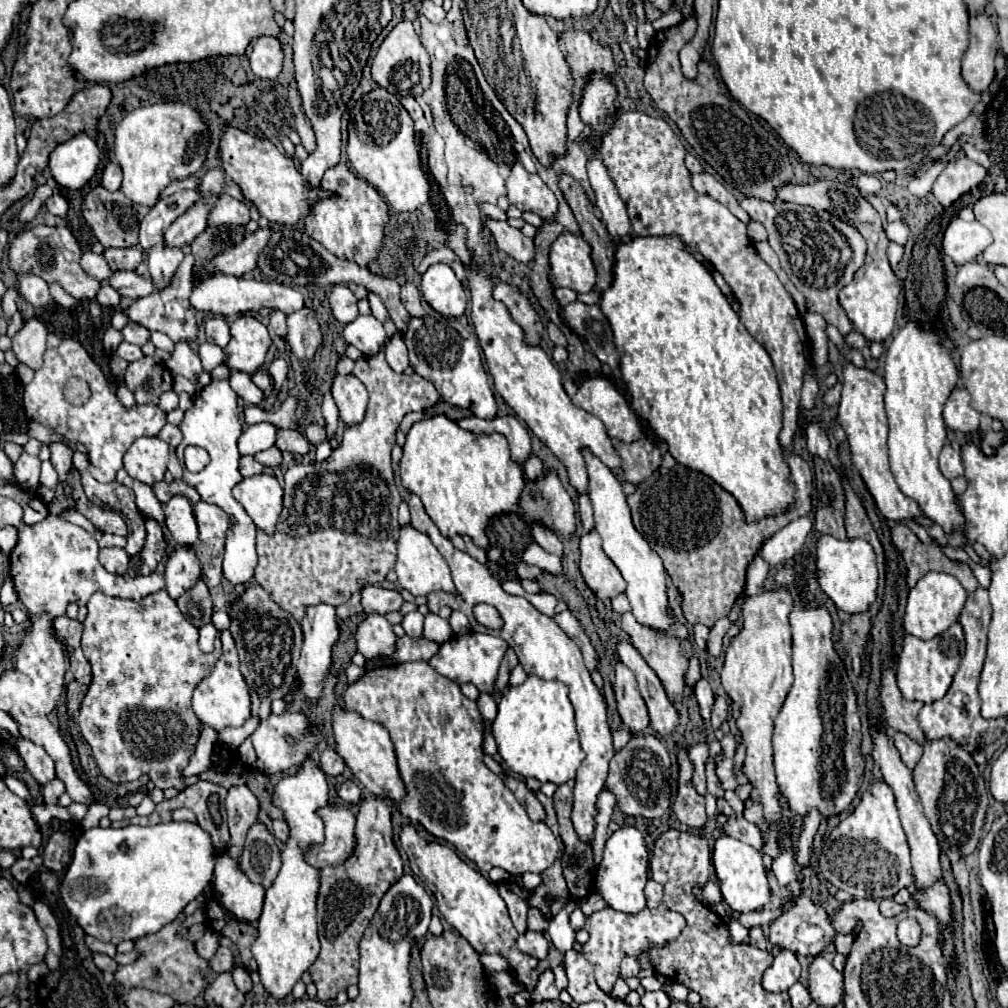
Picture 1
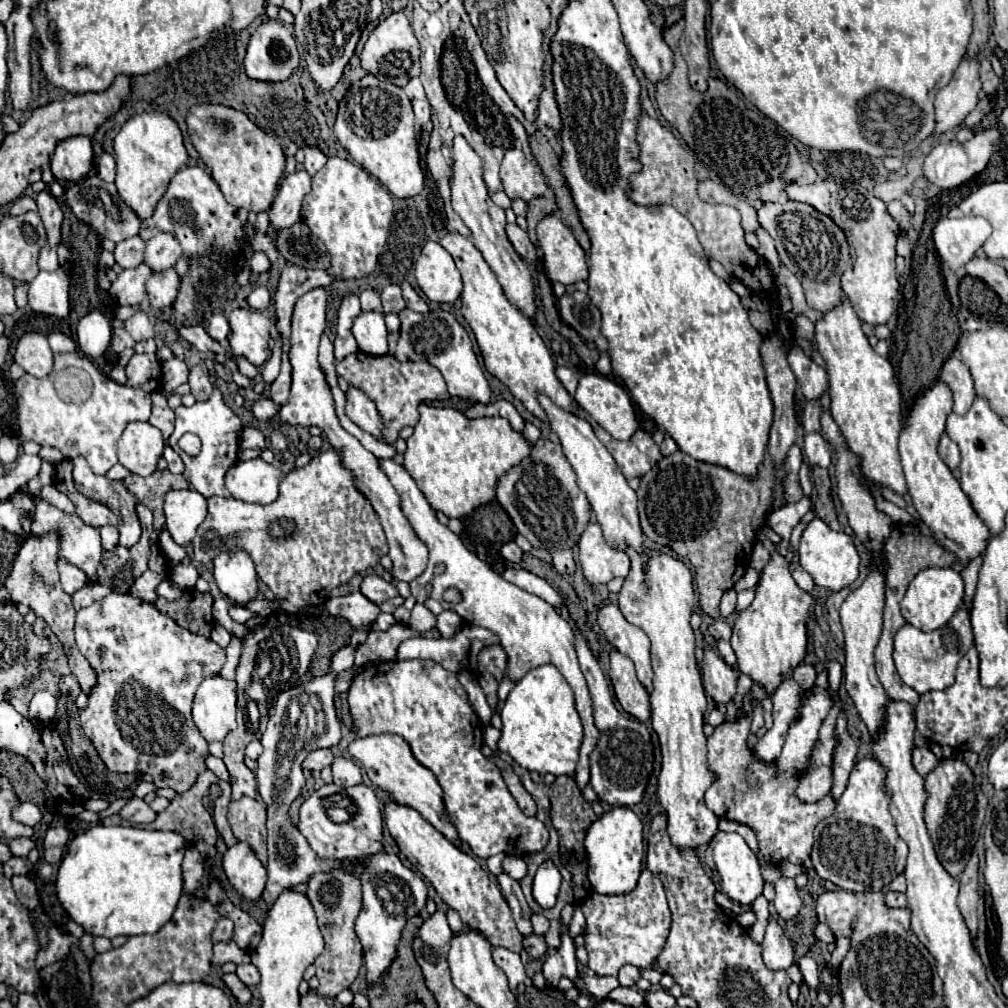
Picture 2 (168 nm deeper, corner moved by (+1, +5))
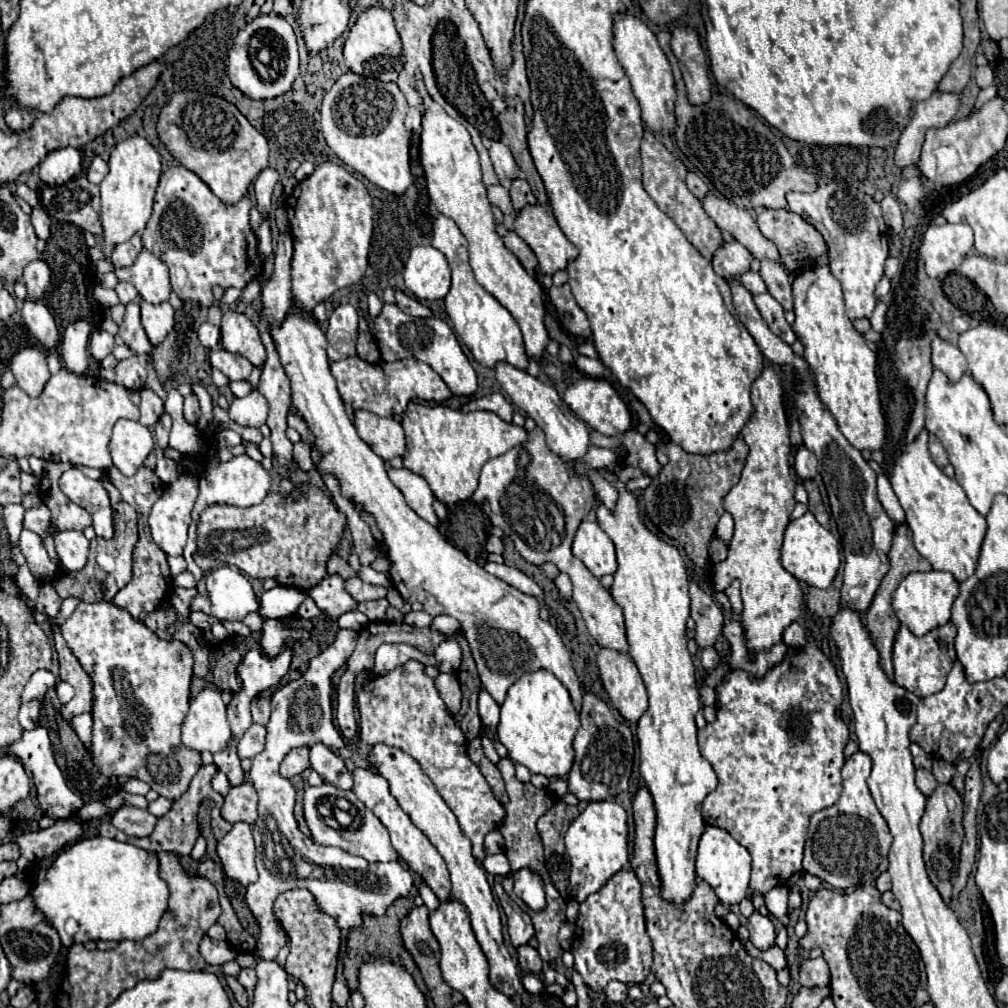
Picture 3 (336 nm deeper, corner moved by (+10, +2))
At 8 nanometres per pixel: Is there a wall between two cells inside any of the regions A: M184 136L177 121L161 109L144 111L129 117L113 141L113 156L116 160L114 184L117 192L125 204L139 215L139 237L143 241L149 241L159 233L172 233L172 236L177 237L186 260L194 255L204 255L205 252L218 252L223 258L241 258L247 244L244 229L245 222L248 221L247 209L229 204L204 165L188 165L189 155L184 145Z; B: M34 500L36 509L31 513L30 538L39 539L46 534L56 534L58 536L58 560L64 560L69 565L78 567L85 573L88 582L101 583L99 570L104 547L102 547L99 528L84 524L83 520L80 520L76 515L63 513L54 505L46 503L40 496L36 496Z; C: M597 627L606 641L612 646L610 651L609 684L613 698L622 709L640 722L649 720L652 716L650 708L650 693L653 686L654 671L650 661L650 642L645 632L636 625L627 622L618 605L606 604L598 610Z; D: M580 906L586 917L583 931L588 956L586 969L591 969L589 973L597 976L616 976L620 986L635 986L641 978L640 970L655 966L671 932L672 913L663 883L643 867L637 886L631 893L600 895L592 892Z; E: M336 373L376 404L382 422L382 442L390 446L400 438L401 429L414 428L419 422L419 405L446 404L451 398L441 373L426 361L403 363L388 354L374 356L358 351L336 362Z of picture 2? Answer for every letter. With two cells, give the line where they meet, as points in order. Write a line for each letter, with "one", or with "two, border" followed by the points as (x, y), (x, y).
A: two, border (187, 165), (184, 165), (170, 179), (167, 188), (158, 199), (152, 212), (141, 220)
B: one
C: two, border (612, 648), (616, 648), (632, 662), (638, 682), (649, 694)
D: two, border (639, 970), (633, 964), (626, 963), (617, 972), (616, 976)
E: one

